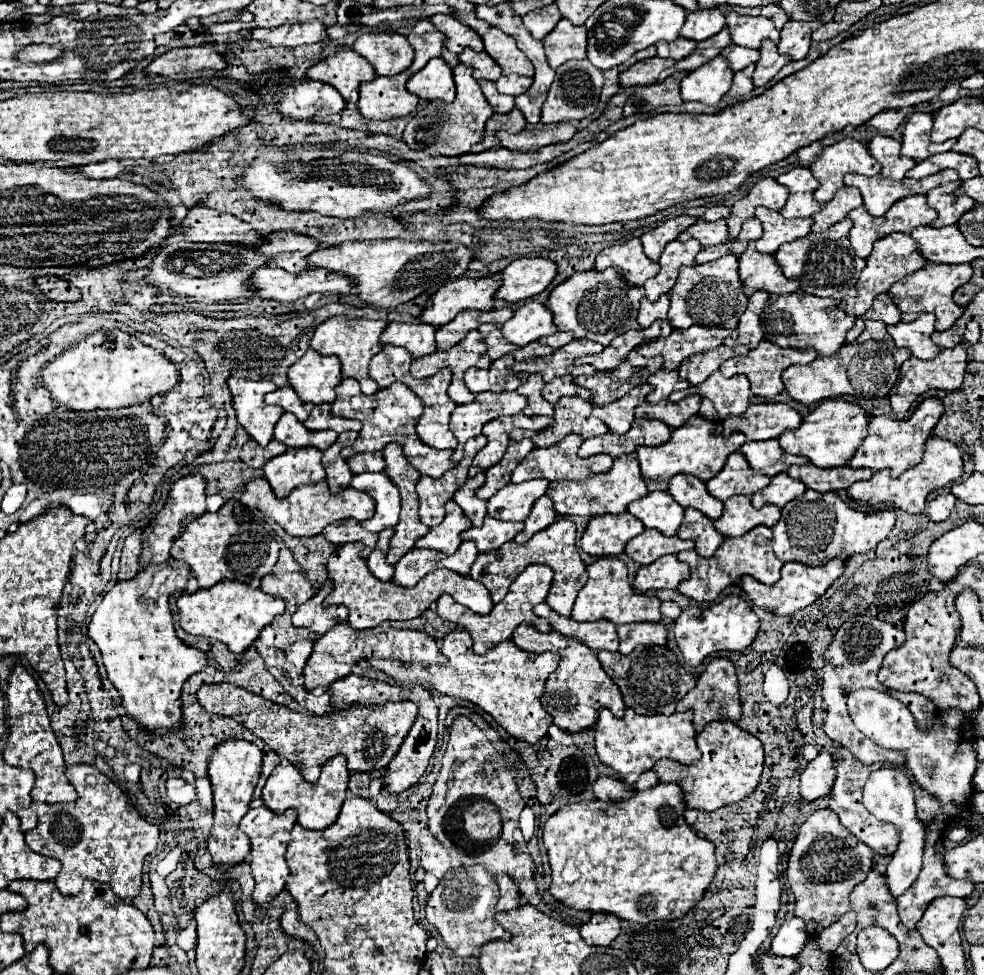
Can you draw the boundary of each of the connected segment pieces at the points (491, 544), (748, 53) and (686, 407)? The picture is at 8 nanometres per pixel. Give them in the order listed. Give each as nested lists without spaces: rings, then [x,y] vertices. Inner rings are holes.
[[[491,516],[485,518],[481,528],[469,528],[461,534],[461,540],[473,540],[479,552],[489,552],[501,548],[505,542],[513,540],[517,532],[521,532],[523,522],[501,522]]]
[[[729,46],[729,50],[725,48],[721,54],[729,58],[729,64],[731,64],[733,72],[739,72],[745,66],[749,66],[749,64],[753,64],[753,62],[759,60],[759,50],[743,48],[743,46]]]
[[[687,396],[681,402],[671,402],[671,400],[661,400],[657,404],[651,402],[643,402],[637,406],[635,416],[637,418],[653,418],[653,420],[661,420],[671,428],[679,428],[681,424],[685,424],[691,416],[695,416],[699,412],[699,404],[701,404],[701,396]]]

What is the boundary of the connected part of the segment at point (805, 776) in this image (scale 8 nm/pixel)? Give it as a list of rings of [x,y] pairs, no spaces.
[[[821,752],[801,774],[801,796],[807,802],[827,796],[829,788],[833,788],[833,776],[837,776],[833,756],[829,752]]]

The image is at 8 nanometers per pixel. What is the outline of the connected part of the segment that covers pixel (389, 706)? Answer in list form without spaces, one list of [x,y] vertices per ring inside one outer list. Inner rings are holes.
[[[233,684],[201,686],[197,698],[207,712],[229,716],[255,732],[273,752],[291,762],[307,782],[317,782],[323,764],[337,754],[347,758],[347,768],[351,772],[383,770],[397,754],[397,748],[401,748],[417,718],[417,706],[413,702],[387,702],[371,708],[353,704],[349,710],[335,710],[327,716],[309,716],[263,700],[263,696]]]

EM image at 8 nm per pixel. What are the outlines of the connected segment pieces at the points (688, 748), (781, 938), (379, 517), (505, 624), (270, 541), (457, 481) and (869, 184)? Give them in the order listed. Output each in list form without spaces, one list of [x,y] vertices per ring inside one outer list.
[[[627,708],[625,712],[625,718],[615,718],[609,710],[601,710],[599,712],[599,718],[597,718],[597,724],[595,724],[595,748],[597,748],[597,754],[601,758],[603,764],[611,766],[615,772],[621,774],[621,778],[627,782],[627,784],[635,784],[637,778],[645,772],[645,770],[651,770],[653,764],[661,758],[669,758],[669,760],[675,760],[679,764],[693,764],[695,760],[699,760],[699,748],[695,744],[695,728],[693,728],[693,722],[691,722],[691,716],[693,712],[675,712],[671,716],[639,716],[635,714],[633,708]]]
[[[797,916],[789,918],[783,922],[777,936],[773,938],[769,952],[777,954],[777,956],[797,956],[797,952],[801,952],[801,948],[805,948],[807,938],[809,938],[809,934],[807,934],[805,922]]]
[[[385,472],[362,473],[353,476],[351,488],[367,492],[375,502],[375,516],[361,522],[361,526],[369,532],[381,532],[385,528],[395,528],[401,512],[401,496],[397,486],[385,476]]]
[[[533,564],[533,566],[527,566],[519,576],[517,580],[511,584],[507,596],[493,606],[493,612],[487,614],[487,616],[477,616],[475,612],[469,612],[465,606],[457,604],[449,594],[443,594],[441,600],[437,600],[437,614],[443,618],[443,620],[449,620],[453,624],[457,624],[459,628],[465,628],[467,632],[471,632],[473,636],[473,650],[475,654],[485,654],[487,650],[491,650],[495,644],[511,638],[511,634],[515,632],[515,628],[519,624],[533,624],[533,606],[543,602],[549,594],[549,588],[551,588],[551,580],[553,580],[553,570],[549,566],[543,566],[543,564]]]
[[[227,500],[217,512],[205,512],[195,518],[177,538],[171,556],[191,566],[201,588],[211,588],[221,580],[257,584],[271,572],[279,556],[279,536],[267,522],[239,522],[233,514],[235,500]]]
[[[477,436],[473,440],[469,440],[465,444],[465,456],[463,460],[449,472],[445,472],[441,478],[429,478],[423,476],[417,482],[417,494],[419,494],[419,518],[425,526],[433,528],[437,524],[443,522],[445,518],[445,504],[447,500],[453,498],[453,494],[457,492],[457,488],[461,488],[461,484],[465,484],[467,480],[467,472],[469,466],[475,458],[475,454],[485,448],[487,440],[485,436]]]
[[[953,169],[943,170],[935,176],[927,176],[923,180],[903,178],[899,182],[883,178],[881,174],[873,176],[873,178],[865,178],[861,174],[847,174],[845,184],[855,186],[855,188],[861,190],[863,204],[869,210],[871,216],[885,216],[885,212],[889,212],[889,208],[897,200],[901,200],[905,196],[913,196],[913,194],[927,194],[935,186],[953,182],[957,178],[959,176]]]

